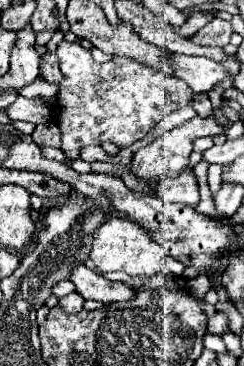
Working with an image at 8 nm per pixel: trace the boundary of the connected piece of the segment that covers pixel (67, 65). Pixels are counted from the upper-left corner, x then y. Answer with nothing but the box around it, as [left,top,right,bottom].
[52,41,192,159]

